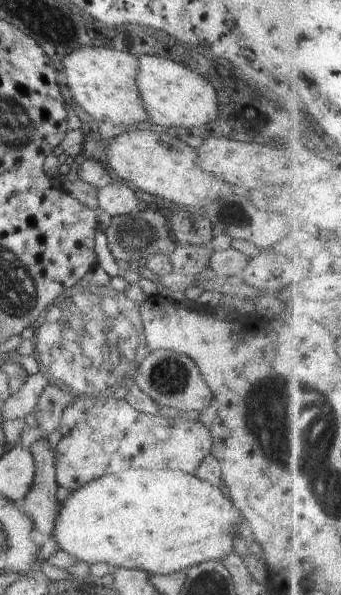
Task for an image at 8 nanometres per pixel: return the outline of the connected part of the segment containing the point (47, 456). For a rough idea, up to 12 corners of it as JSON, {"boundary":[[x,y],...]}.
{"boundary":[[47,438],[29,451],[35,477],[23,500],[40,533],[50,535],[55,497],[56,453]]}

